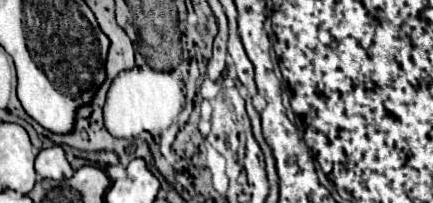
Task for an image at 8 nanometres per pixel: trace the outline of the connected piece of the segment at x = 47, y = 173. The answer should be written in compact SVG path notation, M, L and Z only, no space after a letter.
M61 147L39 151L37 161L35 161L35 171L45 179L57 179L57 181L65 181L73 175L73 169L67 163L65 151Z

